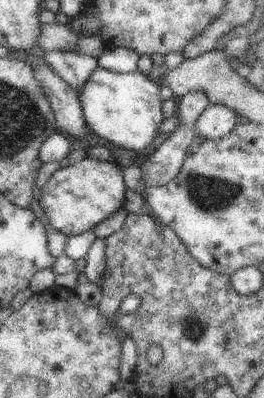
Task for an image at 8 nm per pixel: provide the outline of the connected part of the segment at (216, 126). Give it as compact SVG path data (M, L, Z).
M208 105L194 123L194 134L208 140L218 140L240 122L238 115L227 106Z

